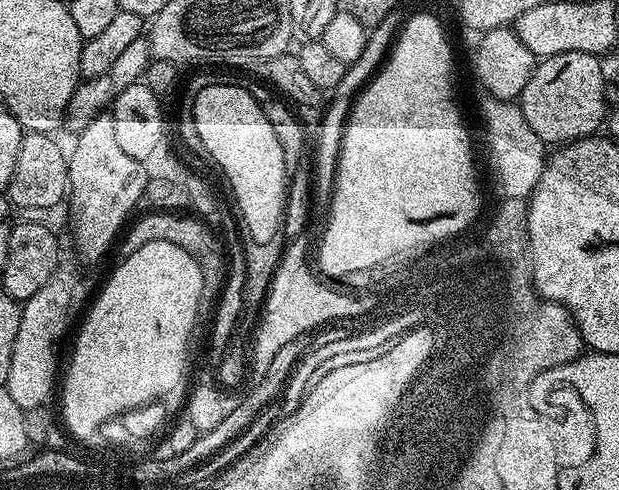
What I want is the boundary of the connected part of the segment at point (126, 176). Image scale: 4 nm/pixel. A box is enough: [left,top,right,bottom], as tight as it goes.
[68,112,150,261]

